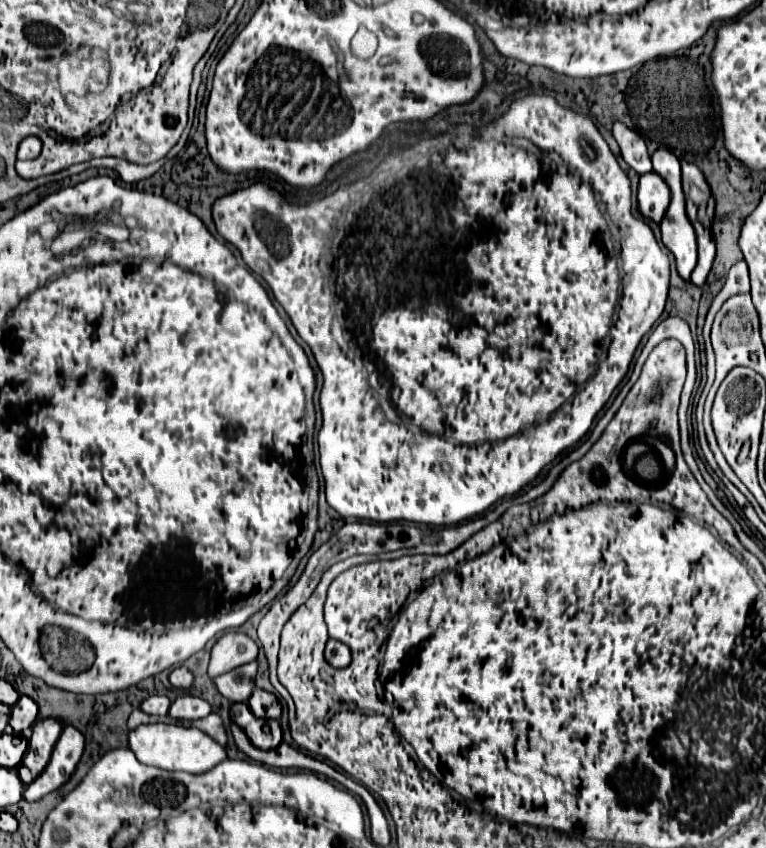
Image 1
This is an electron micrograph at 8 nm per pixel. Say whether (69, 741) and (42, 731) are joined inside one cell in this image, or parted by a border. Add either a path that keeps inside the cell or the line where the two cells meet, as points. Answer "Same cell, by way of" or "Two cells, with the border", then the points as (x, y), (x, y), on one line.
Two cells, with the border (25, 785), (32, 783), (34, 779), (38, 778), (38, 775), (44, 772), (46, 765), (50, 762), (52, 751), (62, 734), (63, 725)

